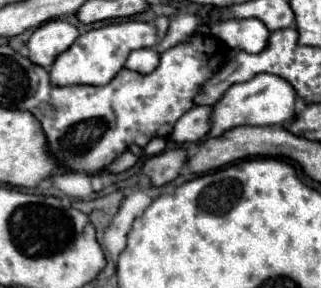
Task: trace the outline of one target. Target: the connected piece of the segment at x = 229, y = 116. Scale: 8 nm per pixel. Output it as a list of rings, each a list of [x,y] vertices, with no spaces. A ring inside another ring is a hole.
[[[259,74],[243,84],[233,84],[215,104],[209,136],[221,136],[237,126],[285,126],[295,120],[295,90],[275,74]]]

